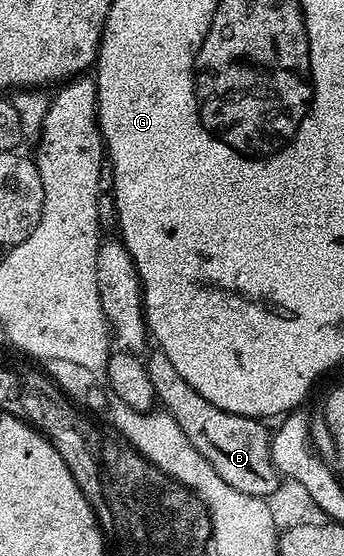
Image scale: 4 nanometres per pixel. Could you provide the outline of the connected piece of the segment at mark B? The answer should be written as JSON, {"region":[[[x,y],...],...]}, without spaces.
{"region":[[[158,348],[152,351],[145,361],[148,377],[156,392],[156,401],[179,423],[188,441],[214,466],[223,482],[230,483],[243,494],[266,498],[270,496],[281,483],[280,475],[271,460],[270,429],[267,430],[256,417],[231,414],[208,402],[180,377],[179,370],[175,369],[167,354]]]}

